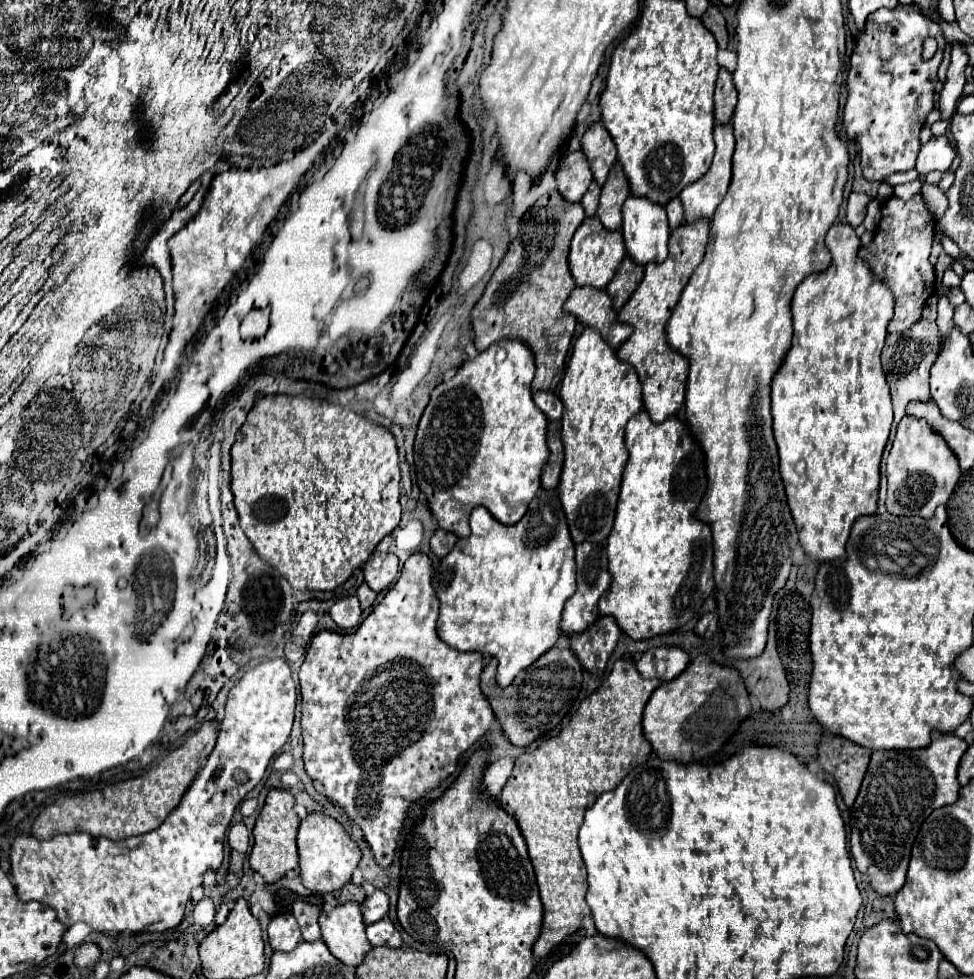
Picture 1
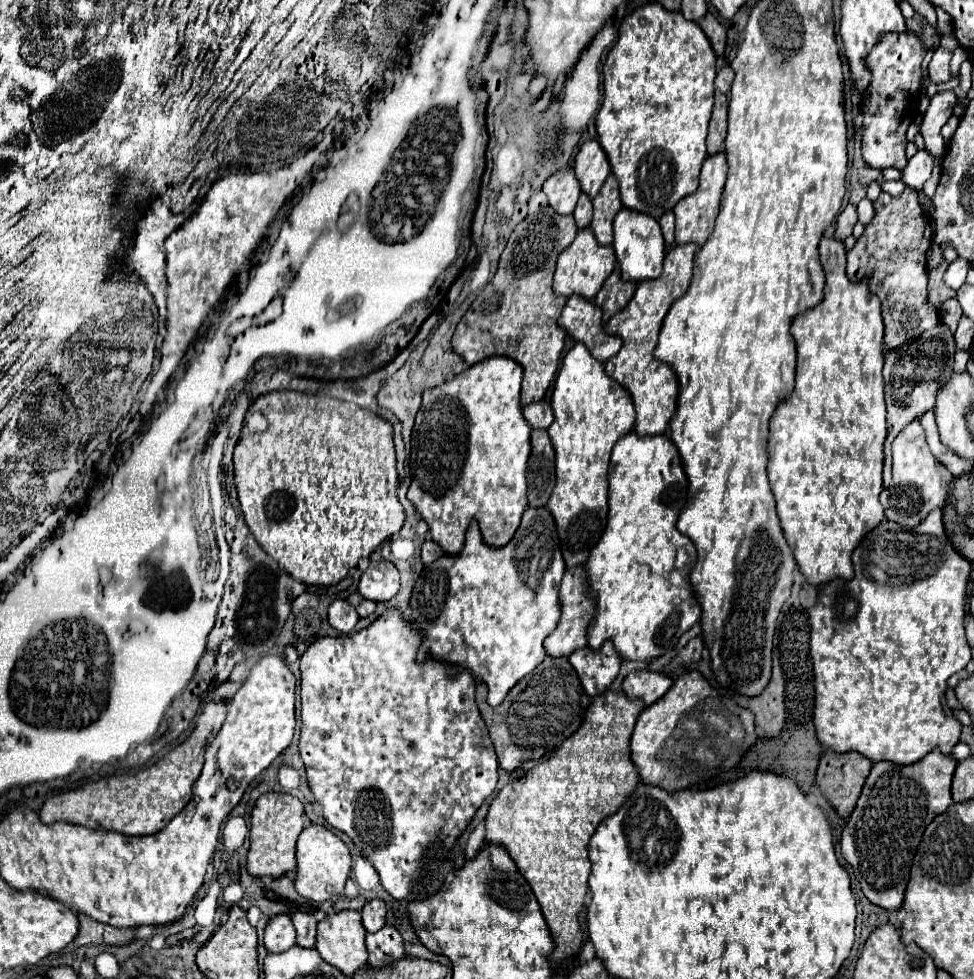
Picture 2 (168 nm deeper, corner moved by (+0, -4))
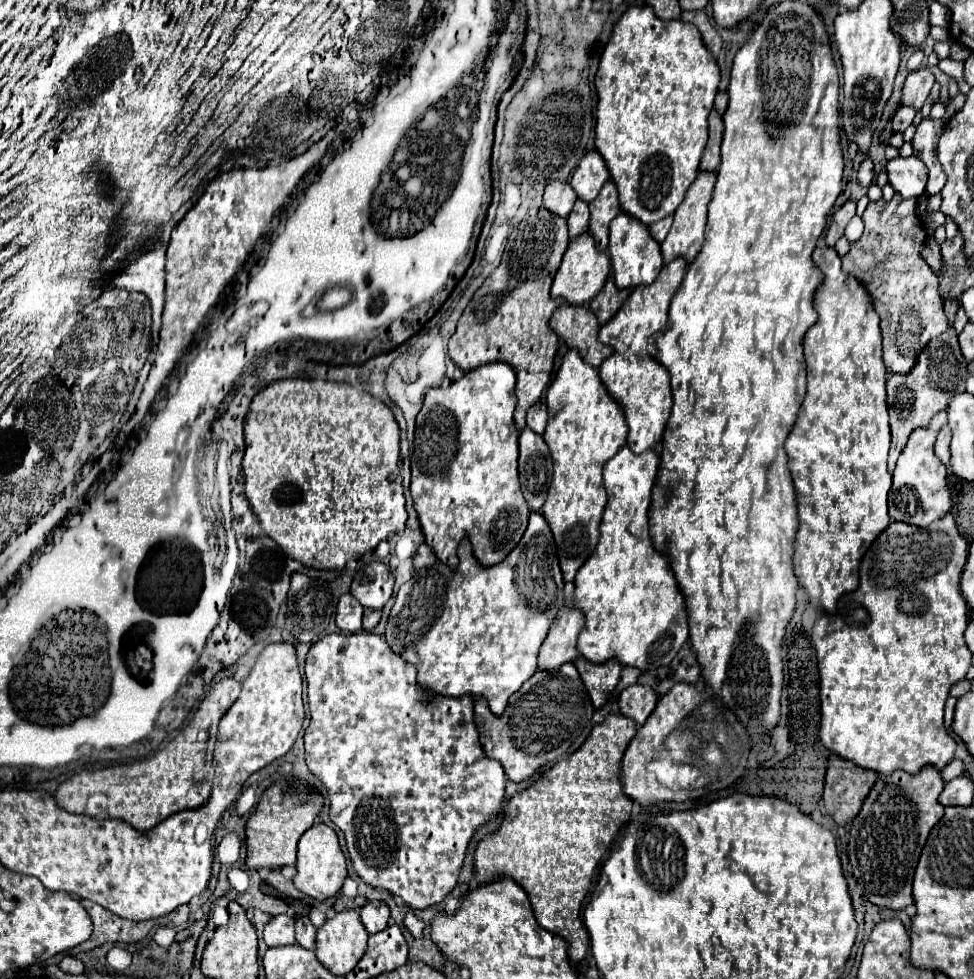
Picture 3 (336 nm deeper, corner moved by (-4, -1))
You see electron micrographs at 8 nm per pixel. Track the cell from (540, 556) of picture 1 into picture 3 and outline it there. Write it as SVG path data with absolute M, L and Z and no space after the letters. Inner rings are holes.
M531 512L529 526L521 542L503 562L487 568L481 566L473 554L469 538L465 536L459 544L459 566L455 570L443 562L417 570L397 594L385 638L395 652L417 666L417 682L421 688L443 696L483 696L489 702L491 712L501 716L509 696L537 672L539 648L561 604L563 574L559 568L555 540L543 514Z

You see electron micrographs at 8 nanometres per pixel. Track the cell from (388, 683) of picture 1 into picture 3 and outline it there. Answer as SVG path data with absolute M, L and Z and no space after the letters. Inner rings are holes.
M371 632L323 636L319 642L311 646L307 654L305 676L309 684L307 692L309 692L309 712L311 712L311 722L305 730L307 766L329 792L329 816L337 824L337 828L345 834L355 872L361 876L363 882L393 892L411 908L427 908L439 904L457 884L457 876L461 872L465 850L473 832L487 820L493 820L505 800L505 774L499 762L483 754L479 732L475 728L473 698L425 698L427 694L423 694L423 690L419 690L417 686L415 666L403 662L403 658L399 658L399 654L395 654L387 646L387 640L383 636Z

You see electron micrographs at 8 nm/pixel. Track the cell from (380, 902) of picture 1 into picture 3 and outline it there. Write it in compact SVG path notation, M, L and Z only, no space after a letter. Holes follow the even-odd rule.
M371 900L361 908L361 922L369 934L381 932L389 924L389 906L379 900Z

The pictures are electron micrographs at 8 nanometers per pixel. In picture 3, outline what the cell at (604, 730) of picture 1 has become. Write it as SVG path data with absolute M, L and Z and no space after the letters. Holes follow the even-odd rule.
M617 712L617 714L609 714L601 724L593 726L591 734L589 734L587 740L581 744L579 750L575 750L575 752L573 752L571 756L567 756L563 762L557 762L547 774L541 774L535 782L529 784L527 790L523 790L523 792L519 792L519 794L515 794L513 798L507 800L505 810L503 810L503 822L501 822L501 826L499 826L495 832L485 834L485 836L481 838L477 850L475 850L475 872L477 872L477 882L481 882L481 884L483 884L483 882L489 882L489 880L495 878L497 874L499 874L499 876L505 876L505 874L507 874L509 878L513 878L515 882L519 882L519 884L527 890L527 894L529 894L529 898L531 898L531 906L533 906L533 910L535 910L537 922L539 922L543 928L547 928L549 932L553 932L553 934L557 934L557 936L561 936L561 938L565 938L565 940L569 942L569 960L571 960L571 962L583 960L585 954L587 954L587 950L589 950L589 934L587 934L587 930L585 930L585 926L583 926L581 906L583 906L583 900L585 900L585 896L587 896L587 892L589 892L593 874L595 874L599 862L607 856L607 852L609 852L609 848L611 848L611 842L615 840L619 828L621 828L621 826L629 820L629 816L631 816L633 800L623 792L621 776L619 776L619 774L621 774L621 760L623 760L625 748L627 748L627 744L633 740L635 732L637 732L637 722L635 722L635 720L625 718L625 716L619 714L619 712Z

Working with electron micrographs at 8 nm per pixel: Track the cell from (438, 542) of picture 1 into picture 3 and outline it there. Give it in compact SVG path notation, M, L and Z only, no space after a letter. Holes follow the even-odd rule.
M421 544L419 546L419 550L417 550L417 554L415 554L415 558L413 558L413 564L415 564L415 568L419 570L419 568L423 568L423 566L429 566L429 564L435 564L437 562L437 556L435 556L435 552L433 552L433 548L429 546L429 544Z

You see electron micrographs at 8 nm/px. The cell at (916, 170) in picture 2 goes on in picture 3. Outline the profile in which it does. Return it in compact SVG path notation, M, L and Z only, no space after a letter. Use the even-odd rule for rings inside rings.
M893 158L887 162L889 184L903 196L903 198L919 198L925 194L927 184L927 168L923 166L921 158Z

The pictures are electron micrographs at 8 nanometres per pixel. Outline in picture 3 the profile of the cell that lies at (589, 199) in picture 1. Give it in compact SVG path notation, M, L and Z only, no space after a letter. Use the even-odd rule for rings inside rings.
M577 200L569 214L569 236L575 238L587 230L589 230L589 204Z

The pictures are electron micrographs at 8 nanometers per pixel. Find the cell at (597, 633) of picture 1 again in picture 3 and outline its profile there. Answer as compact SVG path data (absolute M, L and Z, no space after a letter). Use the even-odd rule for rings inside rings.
M581 656L573 662L581 674L581 680L591 696L591 702L595 708L603 706L607 702L607 698L613 694L617 682L619 682L619 674L621 674L621 664L617 660L607 660L605 664L593 664L583 660Z

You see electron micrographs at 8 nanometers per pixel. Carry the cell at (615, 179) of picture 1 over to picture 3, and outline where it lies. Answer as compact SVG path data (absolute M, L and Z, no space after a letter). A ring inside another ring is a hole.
M611 180L605 182L599 196L593 202L589 202L589 210L591 210L589 230L591 230L591 234L593 234L593 238L597 242L597 248L607 250L609 224L621 212L619 194L617 194L617 188L615 188L615 184Z

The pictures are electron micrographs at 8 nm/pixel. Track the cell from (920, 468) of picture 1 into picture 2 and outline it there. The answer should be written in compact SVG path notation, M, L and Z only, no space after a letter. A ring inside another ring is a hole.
M913 421L893 441L893 481L881 491L885 517L913 529L913 525L919 525L935 507L941 509L945 505L951 479L953 475L931 455L921 423Z

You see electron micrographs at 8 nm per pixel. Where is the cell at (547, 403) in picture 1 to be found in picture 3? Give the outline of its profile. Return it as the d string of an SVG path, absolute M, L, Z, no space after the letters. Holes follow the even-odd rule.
M537 402L529 408L527 426L537 434L545 432L545 426L547 426L547 404L545 402Z

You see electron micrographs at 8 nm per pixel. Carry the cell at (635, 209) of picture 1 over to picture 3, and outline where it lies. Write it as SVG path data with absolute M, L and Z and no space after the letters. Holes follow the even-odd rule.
M619 212L613 218L609 230L611 230L611 234L609 234L609 250L607 252L609 252L613 274L615 274L615 284L619 288L635 288L641 284L655 282L655 278L661 272L665 262L663 262L659 244L651 238L649 228L645 228L643 222L639 222L637 218L629 218L629 214Z

